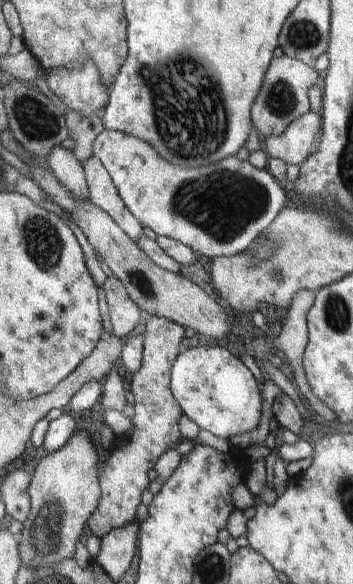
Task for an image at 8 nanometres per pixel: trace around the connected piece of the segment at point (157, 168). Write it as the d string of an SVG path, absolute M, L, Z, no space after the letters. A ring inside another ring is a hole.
M107 129L95 140L94 155L105 164L121 197L145 227L149 227L158 236L176 239L211 260L247 251L285 207L285 191L276 176L239 157L229 156L223 161L197 169L181 167L169 163L169 160L165 161L145 140L119 130Z

